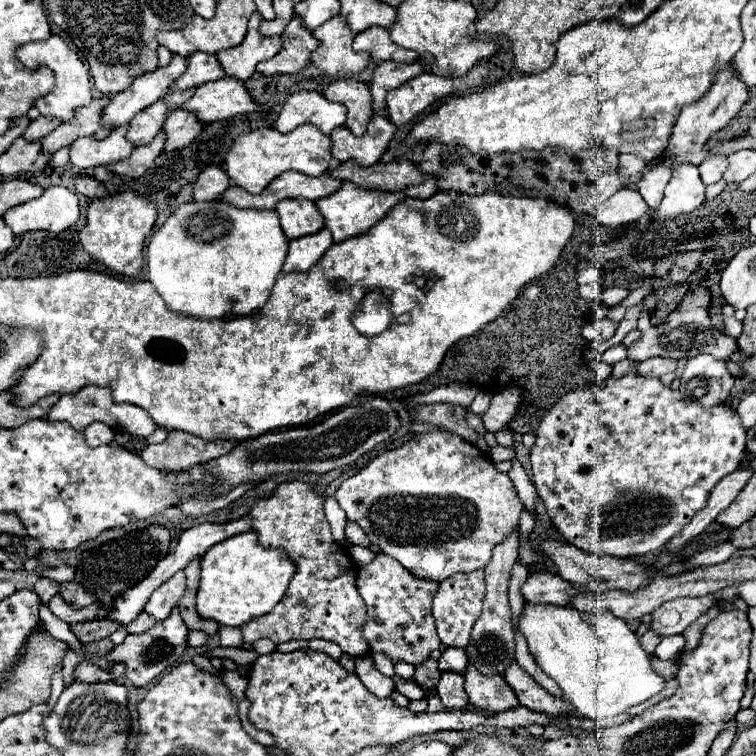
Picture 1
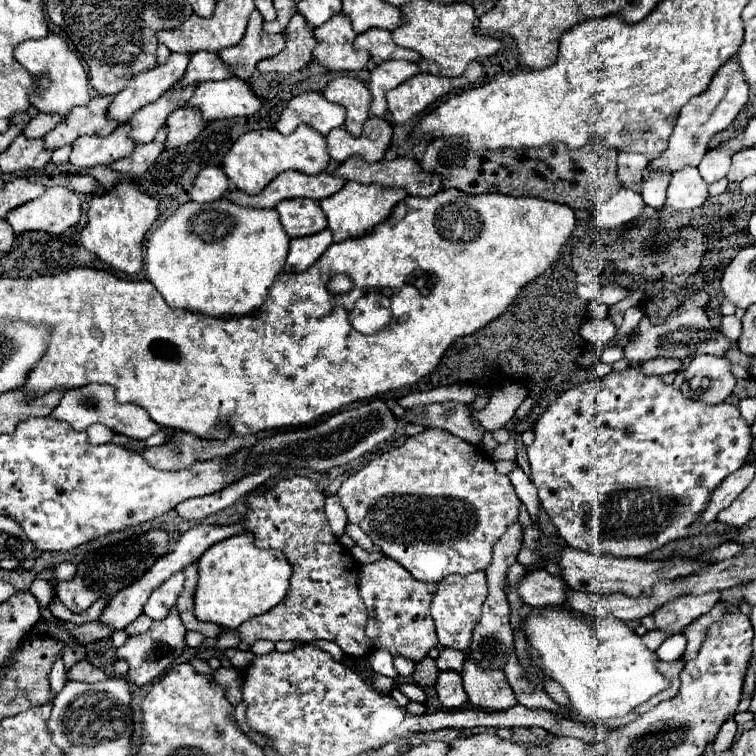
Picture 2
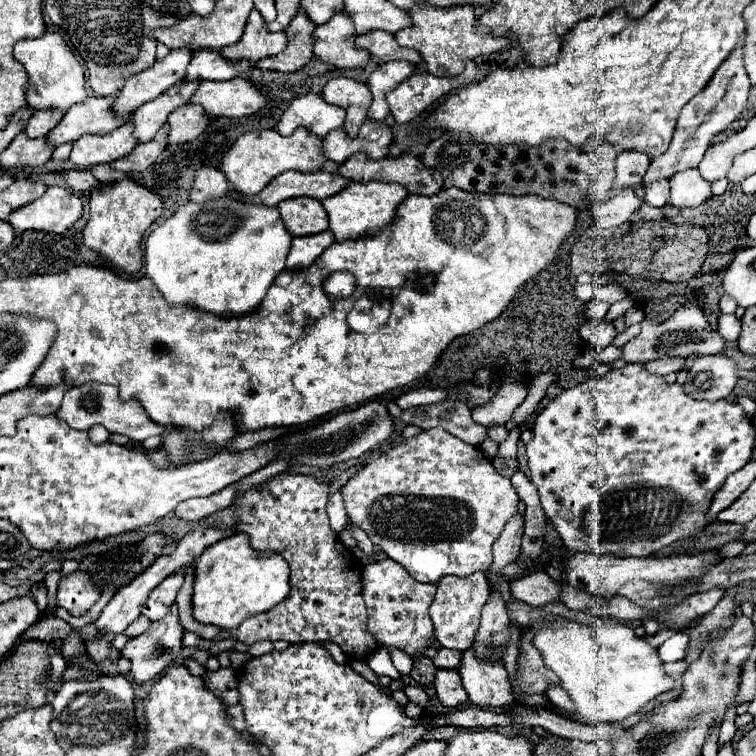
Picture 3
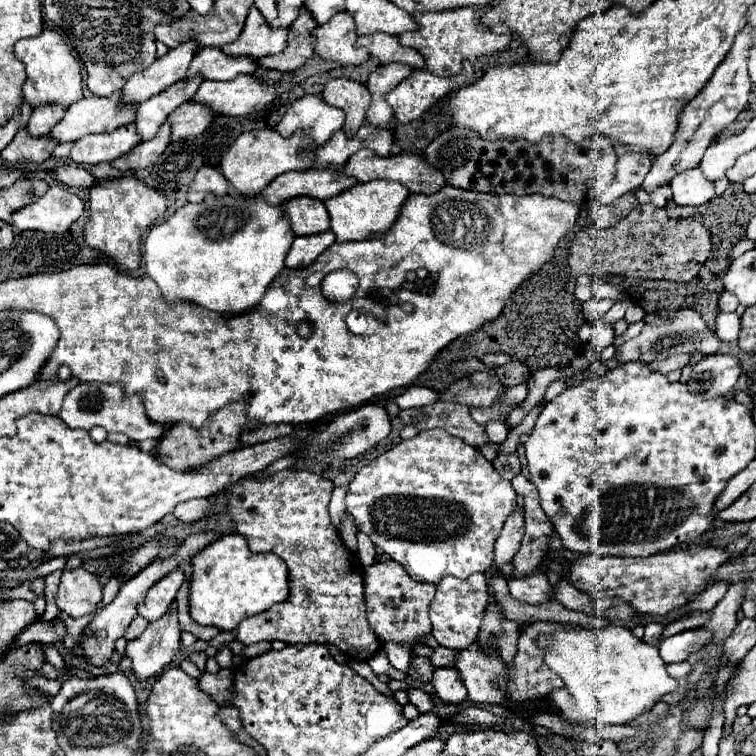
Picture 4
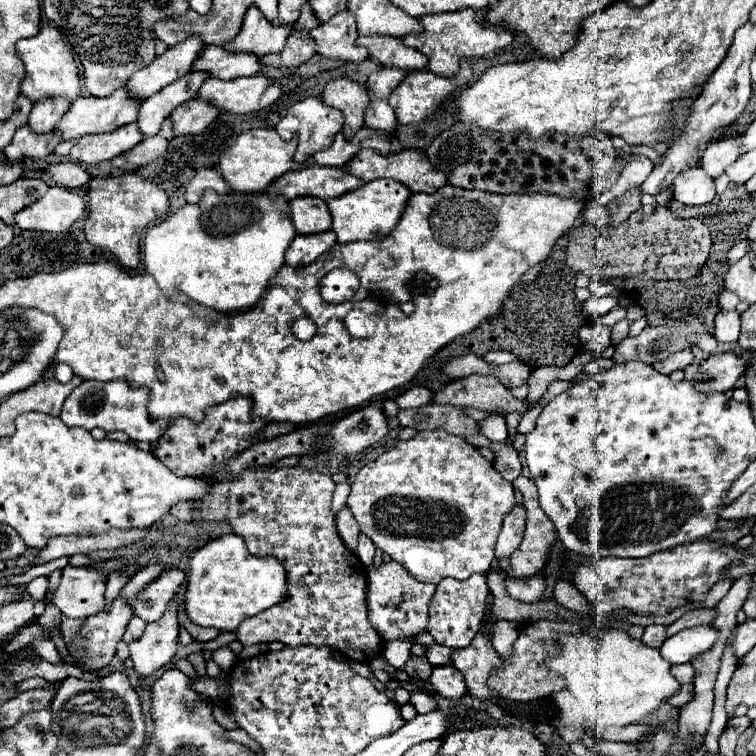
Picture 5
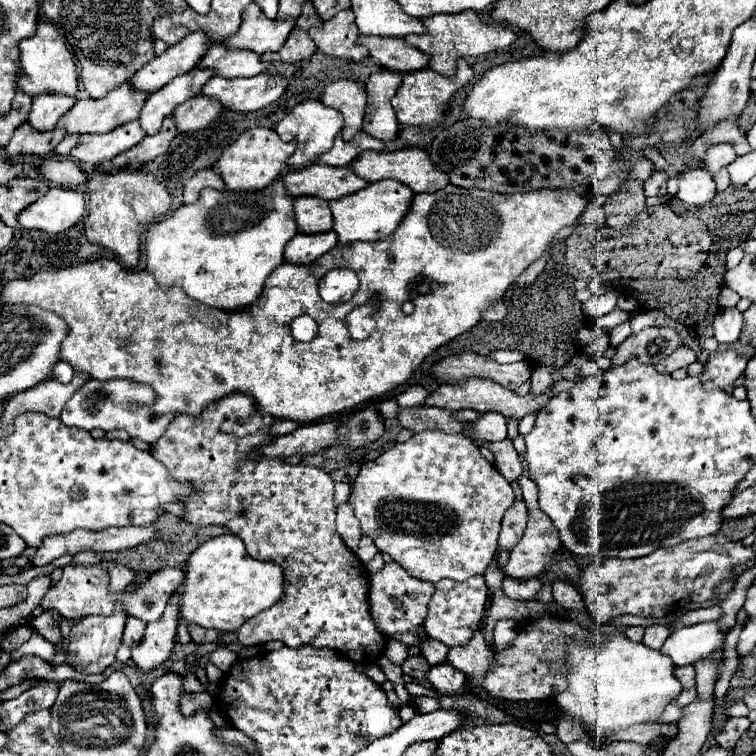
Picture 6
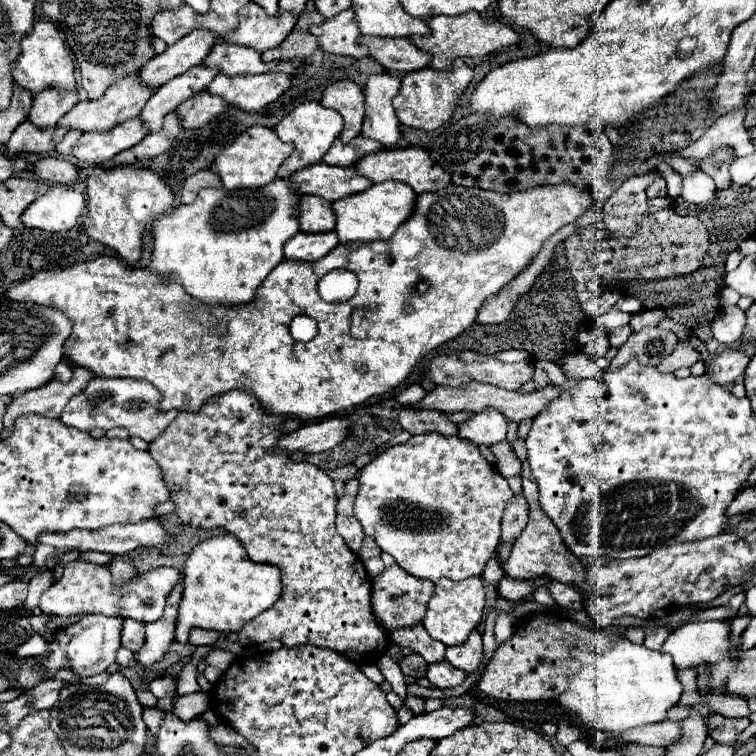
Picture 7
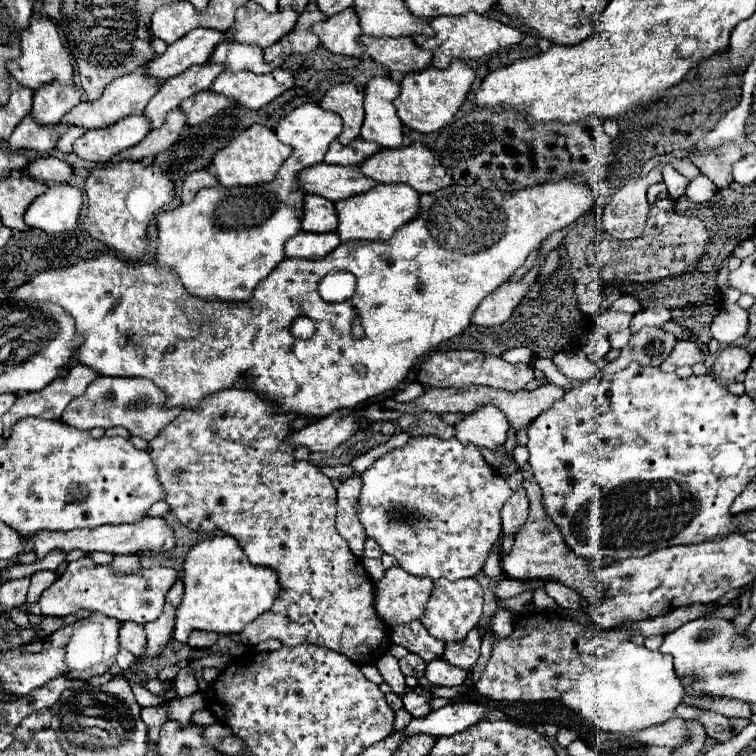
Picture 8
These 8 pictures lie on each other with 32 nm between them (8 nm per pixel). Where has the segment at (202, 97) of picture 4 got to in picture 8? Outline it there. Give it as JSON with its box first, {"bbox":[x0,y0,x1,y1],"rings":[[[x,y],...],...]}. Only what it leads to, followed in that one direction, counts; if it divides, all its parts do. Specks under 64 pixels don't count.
{"bbox":[212,68,294,110],"rings":[[[278,68],[270,74],[226,70],[214,80],[212,90],[228,98],[234,98],[238,104],[246,108],[258,110],[292,86],[294,86],[294,74],[290,70]]]}

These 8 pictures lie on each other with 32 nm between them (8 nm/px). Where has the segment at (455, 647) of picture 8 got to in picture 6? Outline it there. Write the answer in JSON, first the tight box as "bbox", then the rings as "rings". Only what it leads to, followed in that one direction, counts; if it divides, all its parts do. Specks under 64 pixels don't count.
{"bbox":[448,630,494,694],"rings":[[[480,630],[474,632],[474,636],[470,638],[468,644],[448,650],[448,662],[454,668],[458,668],[460,672],[466,672],[466,676],[472,684],[472,692],[476,692],[476,694],[484,694],[484,690],[480,690],[480,684],[482,684],[492,660],[494,660],[494,652],[488,650]]]}

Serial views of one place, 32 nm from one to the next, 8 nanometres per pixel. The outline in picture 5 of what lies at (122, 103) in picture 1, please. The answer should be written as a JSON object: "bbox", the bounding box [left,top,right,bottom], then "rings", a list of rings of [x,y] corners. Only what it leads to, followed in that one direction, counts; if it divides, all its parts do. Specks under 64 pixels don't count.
{"bbox":[126,36,206,100],"rings":[[[188,36],[188,40],[182,40],[180,44],[168,48],[162,56],[156,56],[152,64],[134,72],[126,84],[128,92],[142,100],[150,98],[154,92],[160,92],[160,88],[188,74],[204,48],[206,44],[200,36]]]}

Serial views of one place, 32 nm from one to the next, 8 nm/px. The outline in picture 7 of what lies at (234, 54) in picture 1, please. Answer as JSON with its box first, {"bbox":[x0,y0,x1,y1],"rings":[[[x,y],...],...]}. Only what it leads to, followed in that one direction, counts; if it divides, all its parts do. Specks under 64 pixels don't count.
{"bbox":[224,2,296,52],"rings":[[[248,2],[238,12],[236,30],[224,36],[224,40],[264,52],[268,48],[274,48],[276,44],[282,44],[282,40],[292,32],[294,24],[296,16],[290,12],[268,16],[256,2]]]}

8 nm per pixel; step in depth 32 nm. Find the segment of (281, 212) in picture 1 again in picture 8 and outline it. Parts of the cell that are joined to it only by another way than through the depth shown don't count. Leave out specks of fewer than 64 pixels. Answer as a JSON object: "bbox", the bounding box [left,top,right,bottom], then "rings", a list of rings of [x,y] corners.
{"bbox":[302,194,338,232],"rings":[[[306,194],[302,228],[306,232],[336,232],[338,216],[334,202],[316,194]]]}

